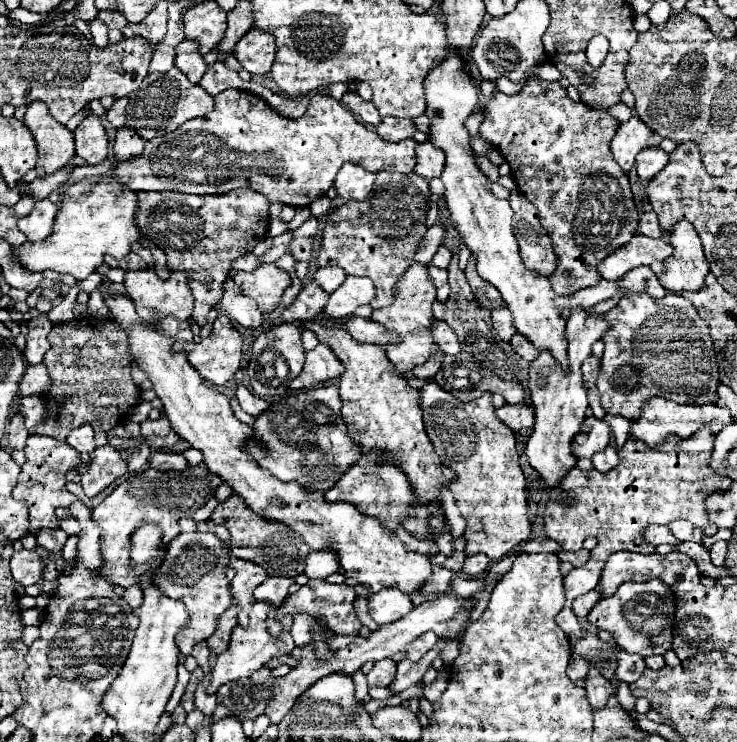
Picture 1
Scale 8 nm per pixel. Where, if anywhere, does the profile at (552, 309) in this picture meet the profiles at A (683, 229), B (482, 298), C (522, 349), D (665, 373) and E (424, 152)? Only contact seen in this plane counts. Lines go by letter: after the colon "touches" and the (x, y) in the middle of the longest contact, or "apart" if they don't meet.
A: touches (662, 284)
B: touches (488, 282)
C: touches (529, 340)
D: touches (647, 294)
E: touches (442, 153)

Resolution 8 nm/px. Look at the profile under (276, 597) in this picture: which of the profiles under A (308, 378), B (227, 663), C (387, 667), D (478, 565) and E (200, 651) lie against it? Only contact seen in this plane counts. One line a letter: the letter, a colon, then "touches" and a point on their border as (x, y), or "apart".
A: apart
B: touches (268, 601)
C: apart
D: apart
E: apart

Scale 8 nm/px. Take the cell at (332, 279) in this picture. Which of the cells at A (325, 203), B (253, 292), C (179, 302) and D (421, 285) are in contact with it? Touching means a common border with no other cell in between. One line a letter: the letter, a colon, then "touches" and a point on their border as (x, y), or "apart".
A: apart
B: apart
C: apart
D: apart

